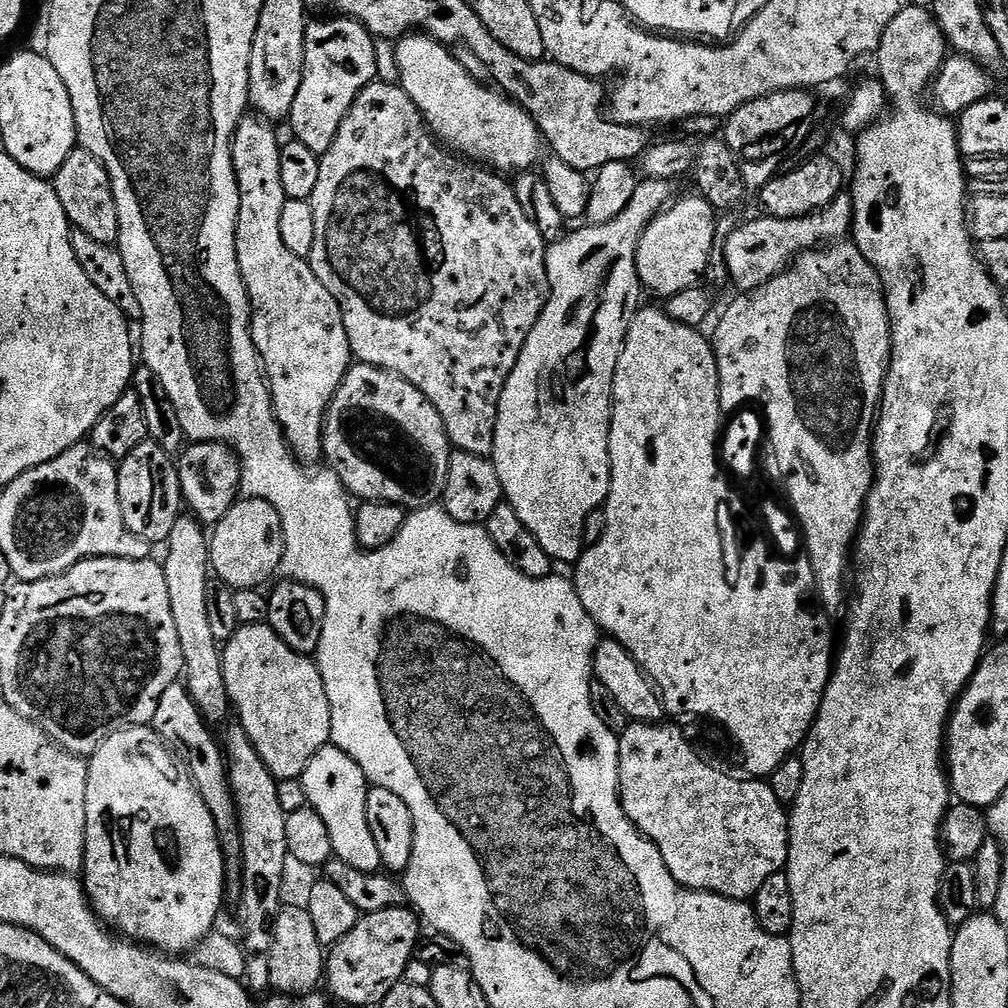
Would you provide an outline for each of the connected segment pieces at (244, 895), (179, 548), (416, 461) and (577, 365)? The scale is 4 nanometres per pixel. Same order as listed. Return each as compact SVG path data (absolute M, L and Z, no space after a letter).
M239 722L227 725L228 733L222 736L222 751L228 765L228 785L236 800L240 814L240 837L244 873L240 875L240 922L244 926L242 947L246 958L243 983L249 993L267 993L270 982L270 950L274 946L274 926L284 900L284 871L290 865L286 846L286 818L278 802L278 781L250 742L246 730Z
M181 514L178 522L174 522L174 530L170 530L170 538L166 542L168 553L162 557L162 563L166 590L170 590L170 610L174 614L174 626L178 629L178 642L182 642L183 675L188 693L209 725L217 726L229 719L230 701L224 681L222 644L214 638L206 611L206 594L210 583L209 543L210 536L205 525L191 514Z
M359 362L353 363L352 367L344 375L342 386L338 386L338 390L328 407L328 416L324 419L323 459L326 461L326 464L328 460L327 467L336 473L338 479L343 482L344 487L348 489L349 493L357 501L381 500L387 504L398 504L405 510L433 507L444 494L449 455L450 441L446 434L446 426L442 422L442 414L438 414L438 410L434 410L430 398L426 398L426 394L422 394L422 390L410 386L410 382L406 382L398 374L387 372L384 368L375 368L369 364L361 364Z
M641 179L637 189L634 190L633 200L612 221L605 224L589 223L585 226L586 228L580 228L577 232L570 234L568 232L561 235L555 242L548 244L548 253L546 254L546 274L550 278L548 301L538 318L538 322L534 322L534 330L530 330L530 338L526 338L526 346L522 346L522 354L518 354L518 362L502 390L502 400L498 402L498 418L494 430L494 450L490 459L493 466L498 470L498 478L502 480L504 500L510 506L514 506L514 510L518 510L518 518L522 518L526 530L530 530L530 534L534 534L534 538L538 538L538 546L542 546L542 550L546 550L546 554L550 554L550 558L554 562L560 563L561 560L568 566L575 565L586 547L584 543L586 518L590 518L590 514L601 511L604 507L604 501L608 499L608 491L612 481L610 426L612 425L614 374L618 366L618 358L624 349L624 339L630 330L630 322L642 307L642 301L640 301L642 285L636 269L636 251L644 228L650 226L652 219L669 207L670 201L673 199L672 188L673 185L666 180Z

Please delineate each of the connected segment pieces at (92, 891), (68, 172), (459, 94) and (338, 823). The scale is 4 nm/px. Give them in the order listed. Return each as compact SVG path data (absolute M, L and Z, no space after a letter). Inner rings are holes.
M151 726L123 728L110 734L88 760L86 858L82 883L92 911L109 929L165 954L191 953L217 927L216 919L226 897L224 851L218 830L187 767ZM163 836L172 836L173 846L180 851L176 872L160 849Z
M77 147L56 171L54 187L58 194L58 202L62 202L62 210L66 210L68 223L75 231L90 234L90 238L103 244L115 245L119 241L118 206L114 202L112 179L102 166L102 162L94 158L94 154Z
M409 34L396 44L396 57L400 87L418 106L428 131L453 153L483 162L500 174L524 173L541 163L542 137L530 114L487 83L475 81L445 45L427 34Z
M329 746L318 750L318 754L310 758L302 783L308 807L322 817L322 822L326 822L333 857L346 862L346 866L354 866L354 870L381 871L378 846L374 843L374 834L370 834L370 822L366 822L366 798L370 785L366 774L362 774L362 766L358 766L358 762L350 758L350 754L338 747Z

